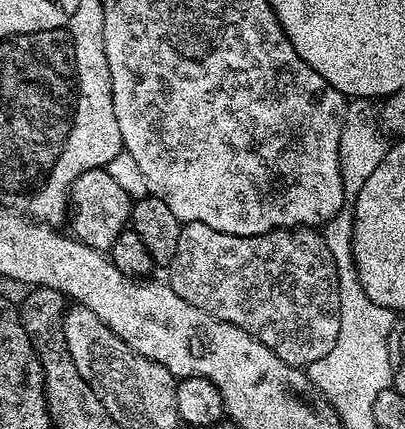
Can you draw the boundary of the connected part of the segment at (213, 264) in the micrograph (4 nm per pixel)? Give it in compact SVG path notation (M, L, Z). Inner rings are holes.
M204 222L183 224L168 272L170 289L180 294L184 302L244 330L294 368L305 369L312 362L320 362L336 346L336 334L340 334L336 262L332 262L332 250L328 250L321 231L309 227L278 228L259 236L237 236L212 230Z

